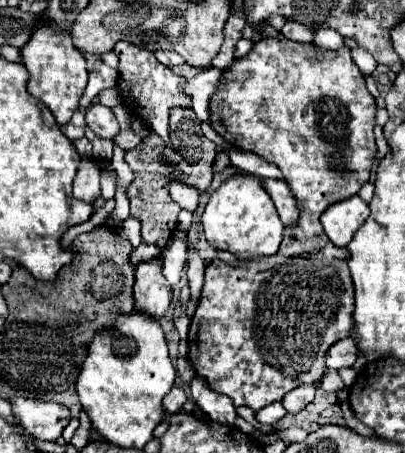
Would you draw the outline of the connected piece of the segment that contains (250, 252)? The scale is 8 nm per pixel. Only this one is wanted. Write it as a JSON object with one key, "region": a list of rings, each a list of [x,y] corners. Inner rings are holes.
{"region":[[[231,175],[207,201],[201,215],[201,225],[205,239],[217,251],[231,251],[239,259],[257,259],[263,255],[273,255],[279,249],[283,237],[283,223],[277,209],[261,187],[261,177],[257,175]]]}

